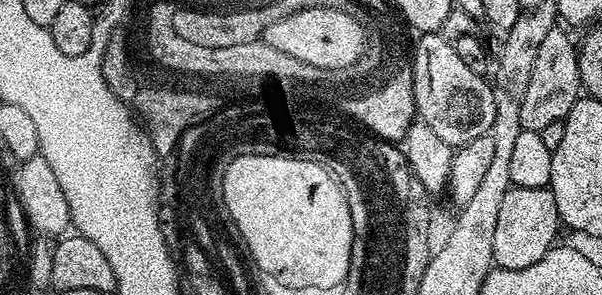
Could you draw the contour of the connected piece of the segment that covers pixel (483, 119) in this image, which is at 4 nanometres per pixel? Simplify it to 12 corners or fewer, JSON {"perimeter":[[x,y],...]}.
{"perimeter":[[423,34],[418,119],[453,150],[488,135],[495,90],[454,43]]}

